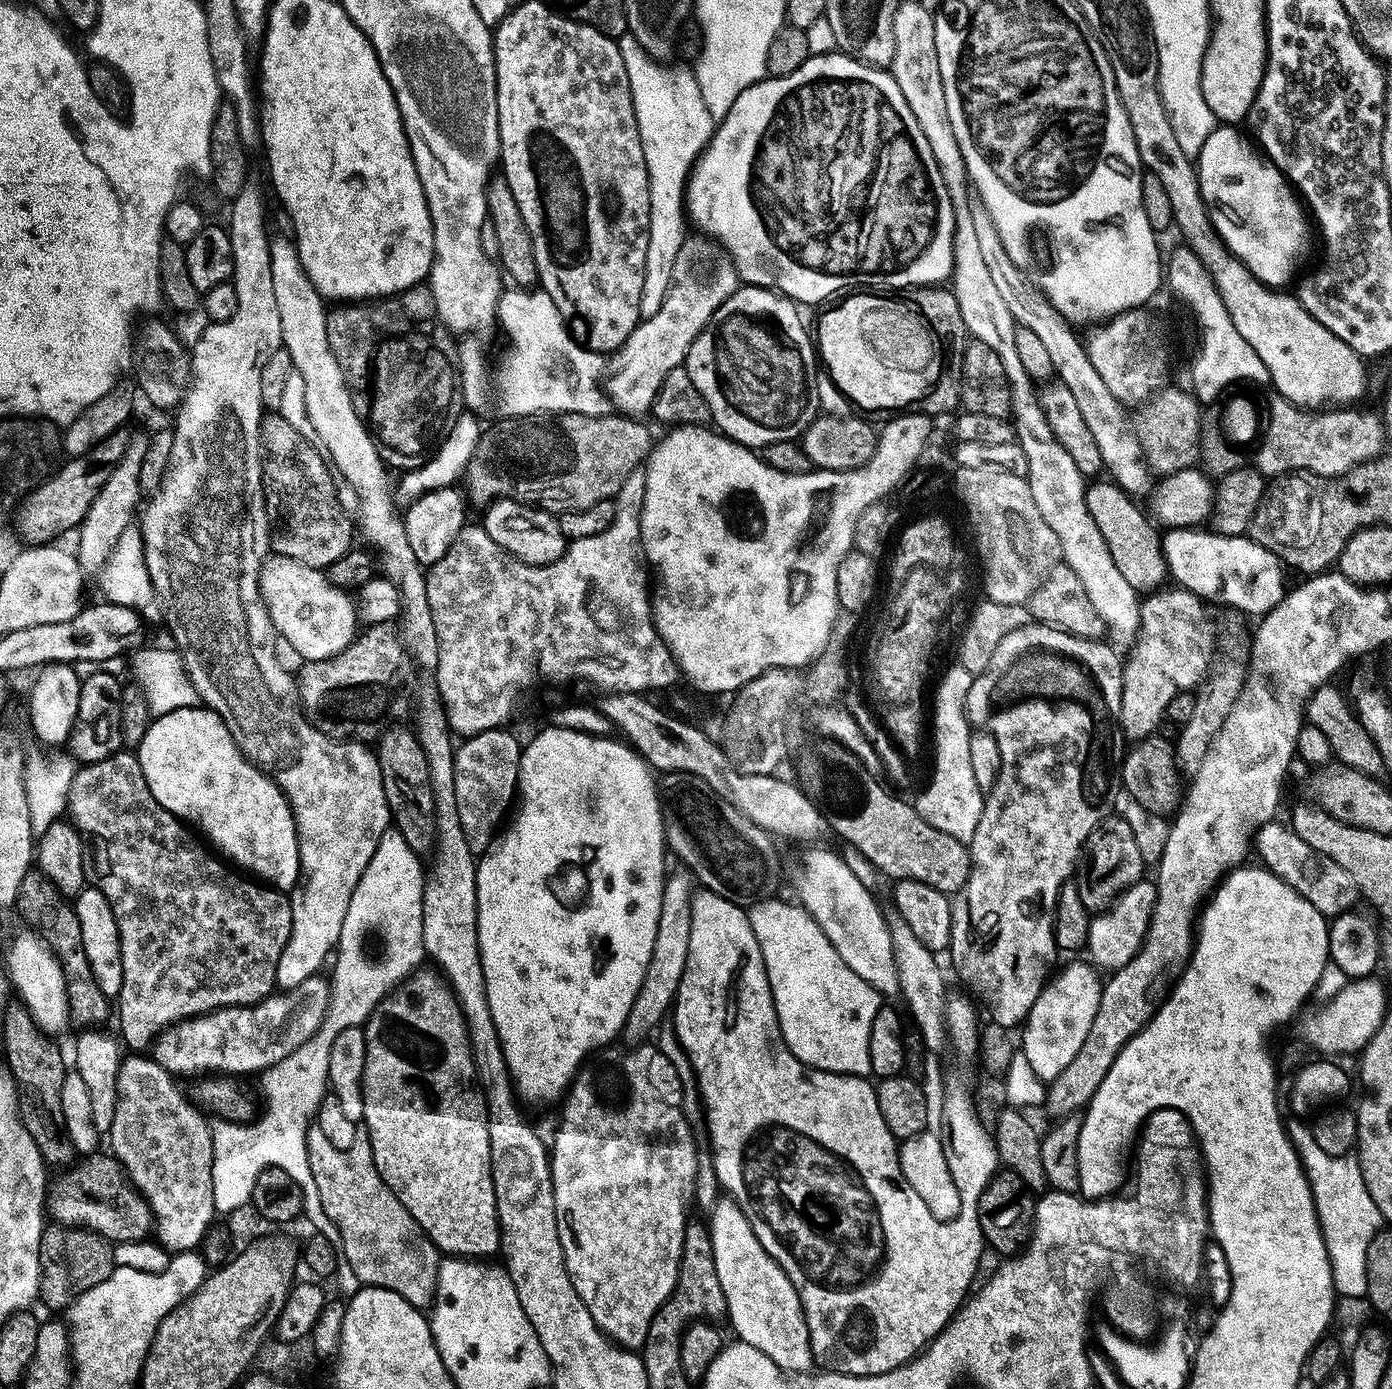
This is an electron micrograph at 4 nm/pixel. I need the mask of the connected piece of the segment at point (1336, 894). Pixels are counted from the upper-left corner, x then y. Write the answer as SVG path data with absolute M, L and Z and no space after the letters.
M1276 820L1261 825L1254 846L1257 854L1259 852L1263 859L1261 860L1263 865L1280 880L1290 885L1300 897L1306 898L1325 919L1335 920L1351 913L1357 907L1355 906L1357 902L1361 901L1360 889L1350 874L1347 874L1338 863L1311 849L1287 825L1282 826Z

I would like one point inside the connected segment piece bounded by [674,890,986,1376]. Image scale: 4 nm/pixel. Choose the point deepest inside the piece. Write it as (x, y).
(807, 1156)

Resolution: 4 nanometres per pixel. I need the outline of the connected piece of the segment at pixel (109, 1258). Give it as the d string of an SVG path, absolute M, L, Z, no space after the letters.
M63 1226L49 1227L40 1247L40 1300L52 1308L71 1308L77 1298L106 1282L116 1271L113 1249L113 1245L96 1232Z

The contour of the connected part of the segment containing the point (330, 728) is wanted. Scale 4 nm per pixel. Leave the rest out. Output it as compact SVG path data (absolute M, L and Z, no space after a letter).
M377 624L369 627L356 641L347 648L342 654L338 654L329 660L313 660L305 663L303 670L298 674L298 683L300 686L300 705L304 708L304 715L318 730L322 730L322 734L326 734L332 740L343 740L345 742L376 742L385 732L389 731L397 722L404 722L408 715L413 715L414 709L418 704L418 695L416 696L416 672L418 673L418 665L412 659L412 655L408 653L408 649L404 647L404 641L399 631L395 632L392 624Z

